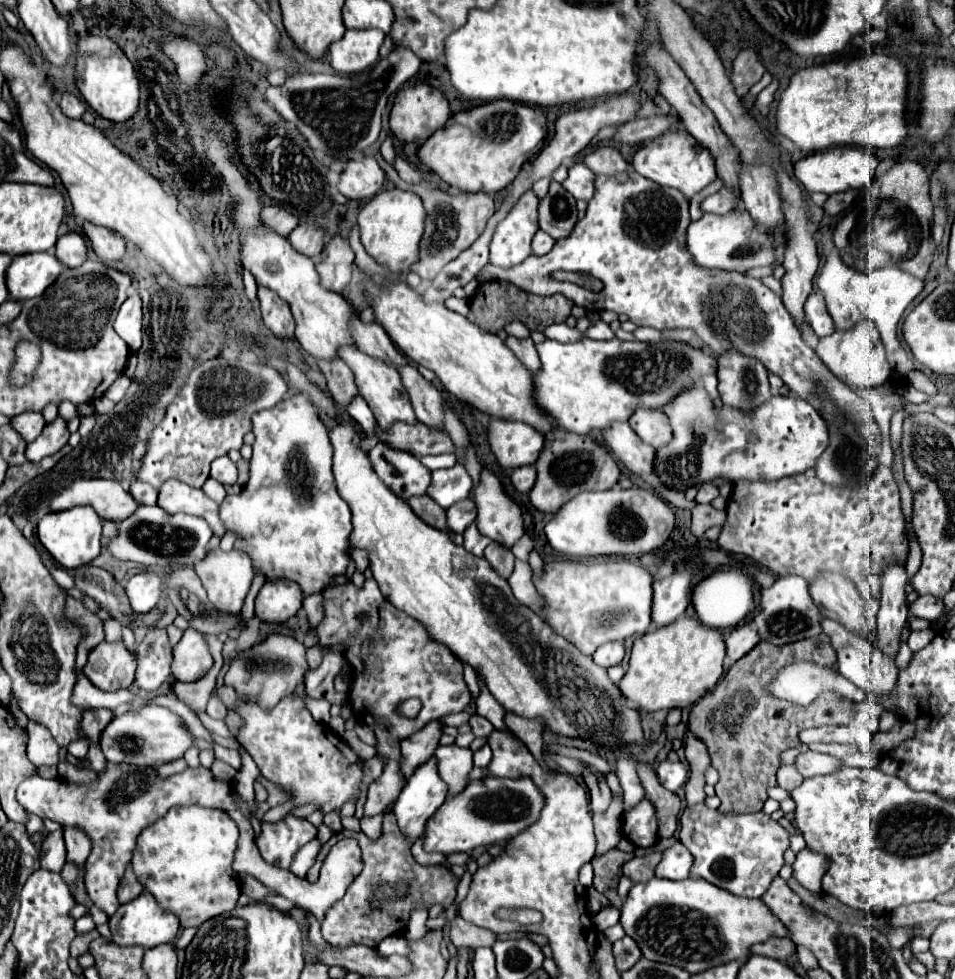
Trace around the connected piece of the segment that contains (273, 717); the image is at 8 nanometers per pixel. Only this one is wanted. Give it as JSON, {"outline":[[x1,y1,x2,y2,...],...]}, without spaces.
{"outline":[[299,696,283,698,271,712,261,710,247,698,239,698,237,712,243,718,239,744,253,756,261,774,281,784,295,802,311,804,311,798,319,798,319,810,331,812,339,810,349,798,359,796,363,760,329,726,315,722]]}

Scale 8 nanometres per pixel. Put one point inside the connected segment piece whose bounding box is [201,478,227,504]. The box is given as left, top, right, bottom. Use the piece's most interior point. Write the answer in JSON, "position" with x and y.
{"position":[216,492]}

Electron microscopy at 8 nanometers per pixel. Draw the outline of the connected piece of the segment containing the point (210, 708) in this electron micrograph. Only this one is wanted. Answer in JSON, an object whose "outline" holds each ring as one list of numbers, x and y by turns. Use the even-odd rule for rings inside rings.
{"outline":[[215,688,213,692,211,693,211,696,209,698,207,707,206,707,206,713,214,718,218,719,218,717,225,717,227,715,227,708,226,706,221,702,219,697,216,695]]}

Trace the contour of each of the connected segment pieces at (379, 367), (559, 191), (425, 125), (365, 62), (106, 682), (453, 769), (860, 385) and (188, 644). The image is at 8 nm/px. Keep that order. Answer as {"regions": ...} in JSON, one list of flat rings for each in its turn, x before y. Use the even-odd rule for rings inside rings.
{"regions":[[[341,346,339,348,339,356,343,358,343,362,353,370,355,374,355,384,359,394,367,400,373,416,377,418,377,422,381,424,383,430,387,430,395,420,405,420,405,422,415,422,415,414,413,414,413,406,407,398,407,390,403,390,401,378,397,374,395,368,387,366,385,362,381,362,379,358,367,356,361,350,357,350,355,346]],[[551,182,549,194,539,204,539,228,555,240,567,238,577,224,575,198,559,182]],[[415,84,397,92,389,114,389,128,403,142,423,144,437,128,441,128,449,120,449,116,451,116,449,102,441,90,431,88,427,84]],[[347,30,345,36,329,46,329,62,337,74,357,74,379,60,385,34,381,30]],[[101,642,89,654,83,674,103,692,129,688,135,680,135,658,123,642]],[[457,744,439,746,435,750,439,762,439,774,449,786,449,796,457,796,469,784,469,772,473,770,473,752,459,748]],[[861,322,859,326,855,326,849,332,833,332,831,336,819,338,815,354,841,382,845,382,847,386,851,386,857,392,881,386,883,382,889,380,885,348,879,338,879,332,875,330,875,326,871,322]],[[187,628,183,638,173,646,171,676,179,682,195,682,203,678,211,666,213,658,205,638,197,630]]]}

